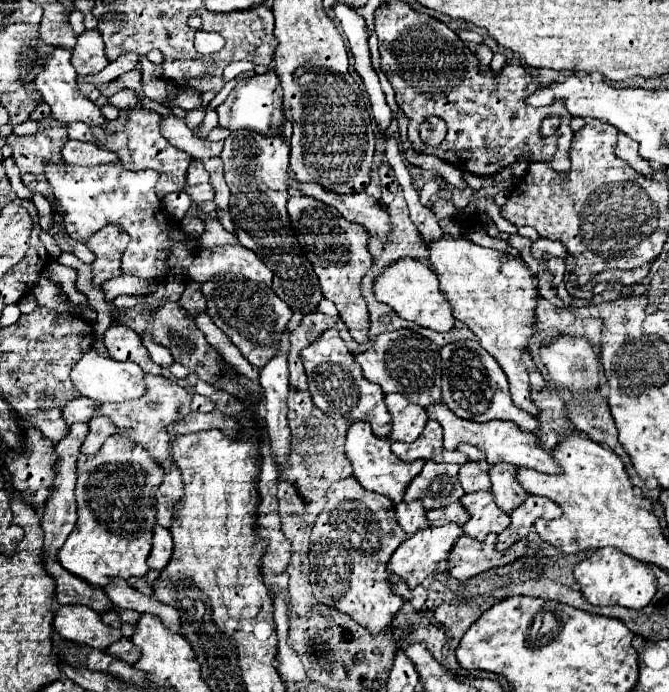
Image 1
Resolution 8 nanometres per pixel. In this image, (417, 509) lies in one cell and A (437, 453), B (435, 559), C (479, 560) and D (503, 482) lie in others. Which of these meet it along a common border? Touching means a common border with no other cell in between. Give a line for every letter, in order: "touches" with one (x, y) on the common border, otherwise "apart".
A: apart
B: touches (419, 530)
C: apart
D: apart

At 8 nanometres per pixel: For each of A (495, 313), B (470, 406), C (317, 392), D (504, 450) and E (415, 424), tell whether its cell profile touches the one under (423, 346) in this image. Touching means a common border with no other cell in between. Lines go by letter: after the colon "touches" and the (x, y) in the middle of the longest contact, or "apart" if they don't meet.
A: apart
B: touches (441, 374)
C: touches (365, 376)
D: touches (433, 403)
E: touches (406, 398)

